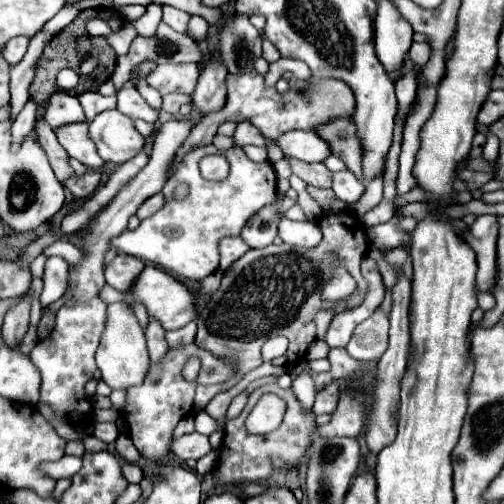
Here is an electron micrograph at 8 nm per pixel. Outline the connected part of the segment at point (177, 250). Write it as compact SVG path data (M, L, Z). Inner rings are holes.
M212 144L190 150L162 190L168 200L164 208L140 222L136 230L124 230L118 238L112 240L112 246L124 254L160 266L164 272L178 280L200 280L218 270L218 242L226 236L240 236L244 222L256 214L256 210L276 200L276 172L268 162L254 164L246 158L242 148L234 146L224 152L230 162L230 176L224 182L208 182L200 176L198 170L200 158L208 154L216 154L216 148ZM180 182L186 182L190 186L190 194L186 200L176 202L172 200L172 192Z

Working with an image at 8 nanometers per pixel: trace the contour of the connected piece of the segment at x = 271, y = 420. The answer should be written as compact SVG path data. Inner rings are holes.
M264 394L246 418L246 430L251 434L260 434L266 430L272 432L280 426L284 408L286 404L282 398L278 398L276 394Z

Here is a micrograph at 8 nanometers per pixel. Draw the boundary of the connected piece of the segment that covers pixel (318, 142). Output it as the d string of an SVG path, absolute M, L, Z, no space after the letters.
M290 130L278 138L278 144L286 156L302 162L324 162L332 154L330 144L314 130Z

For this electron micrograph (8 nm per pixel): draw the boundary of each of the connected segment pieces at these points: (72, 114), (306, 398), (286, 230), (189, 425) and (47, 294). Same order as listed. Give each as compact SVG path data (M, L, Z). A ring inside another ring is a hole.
M56 92L52 96L52 102L44 114L44 120L52 126L52 130L58 130L60 126L66 126L66 124L88 122L78 98L66 92Z
M302 374L298 376L294 382L292 382L292 390L294 390L294 396L298 398L298 402L306 408L306 410L312 410L312 404L314 404L314 380L308 376L308 374Z
M288 218L280 220L278 236L290 246L314 248L322 240L322 230L316 222L292 222Z
M186 416L186 418L182 418L180 424L176 426L176 430L174 430L174 438L180 438L180 436L184 436L184 434L192 434L192 432L194 432L194 418L192 418L192 416Z
M58 256L48 258L46 262L46 270L44 270L44 290L40 294L40 306L50 306L52 302L56 302L58 298L62 298L62 294L66 292L66 262Z

